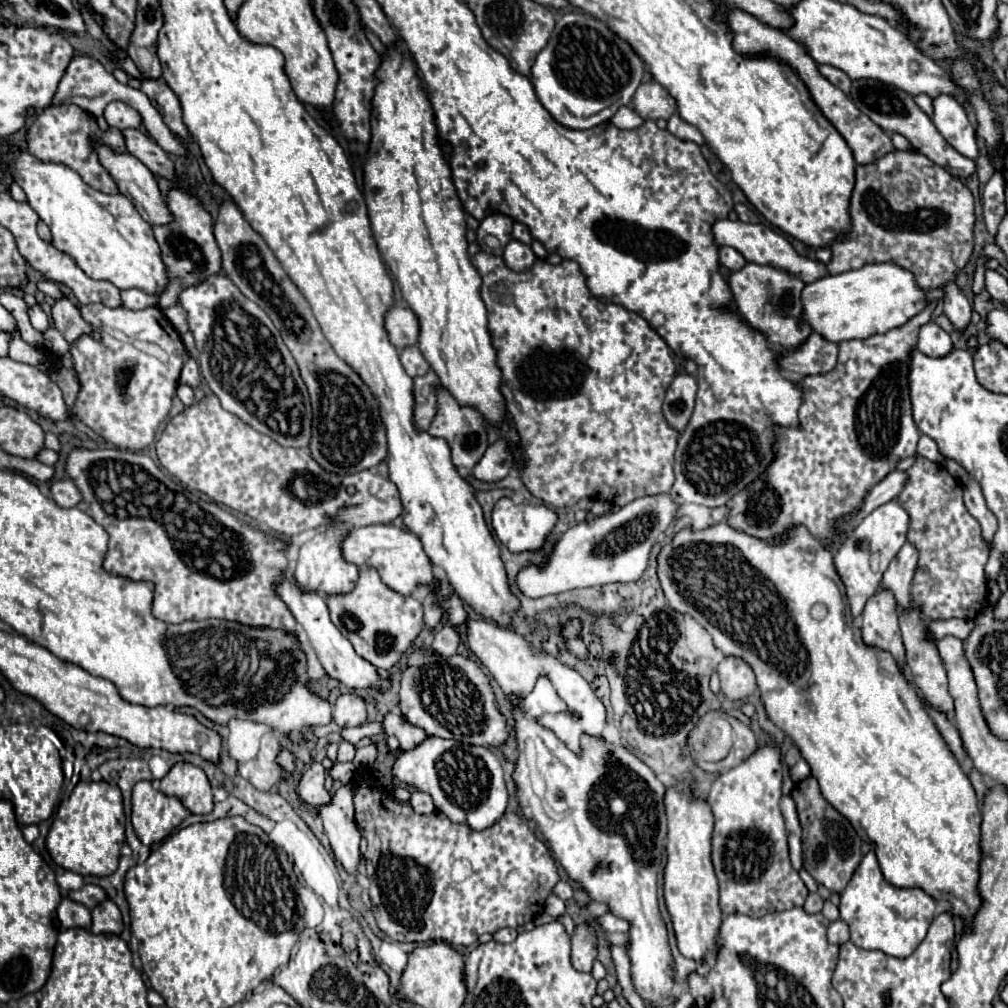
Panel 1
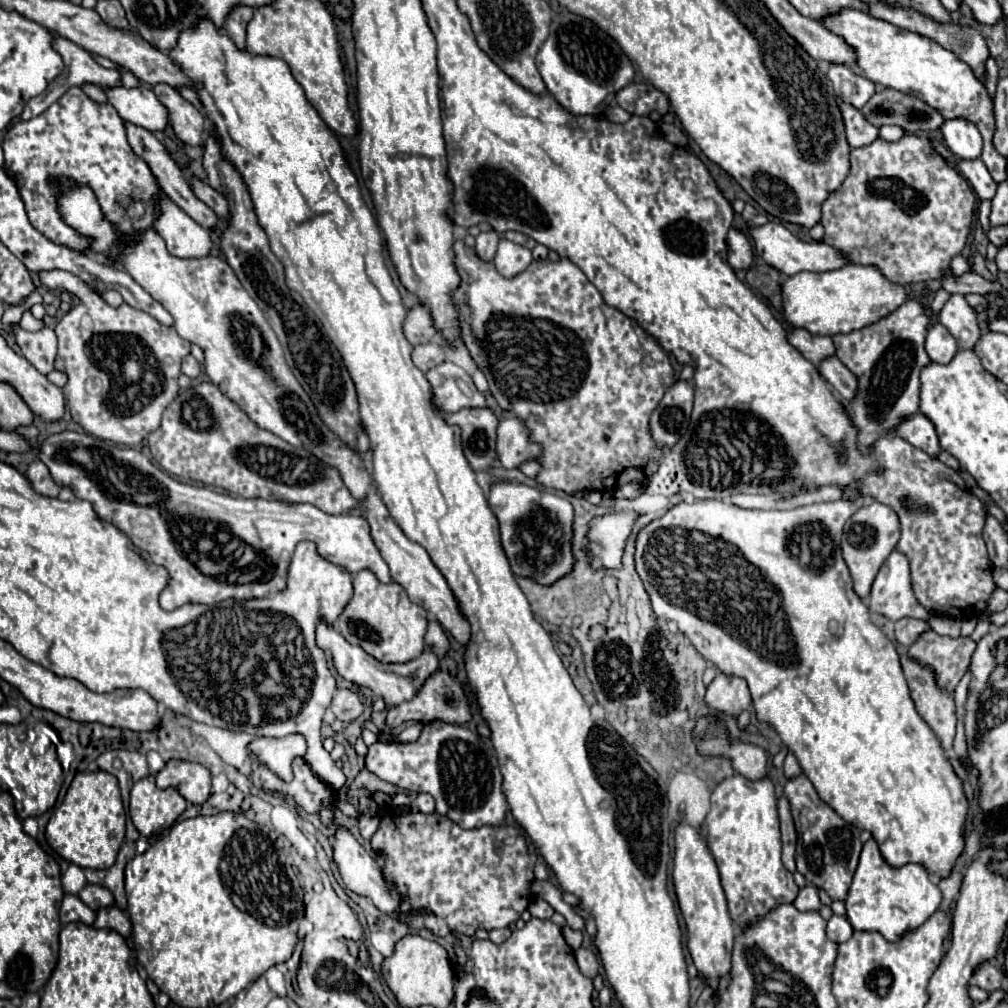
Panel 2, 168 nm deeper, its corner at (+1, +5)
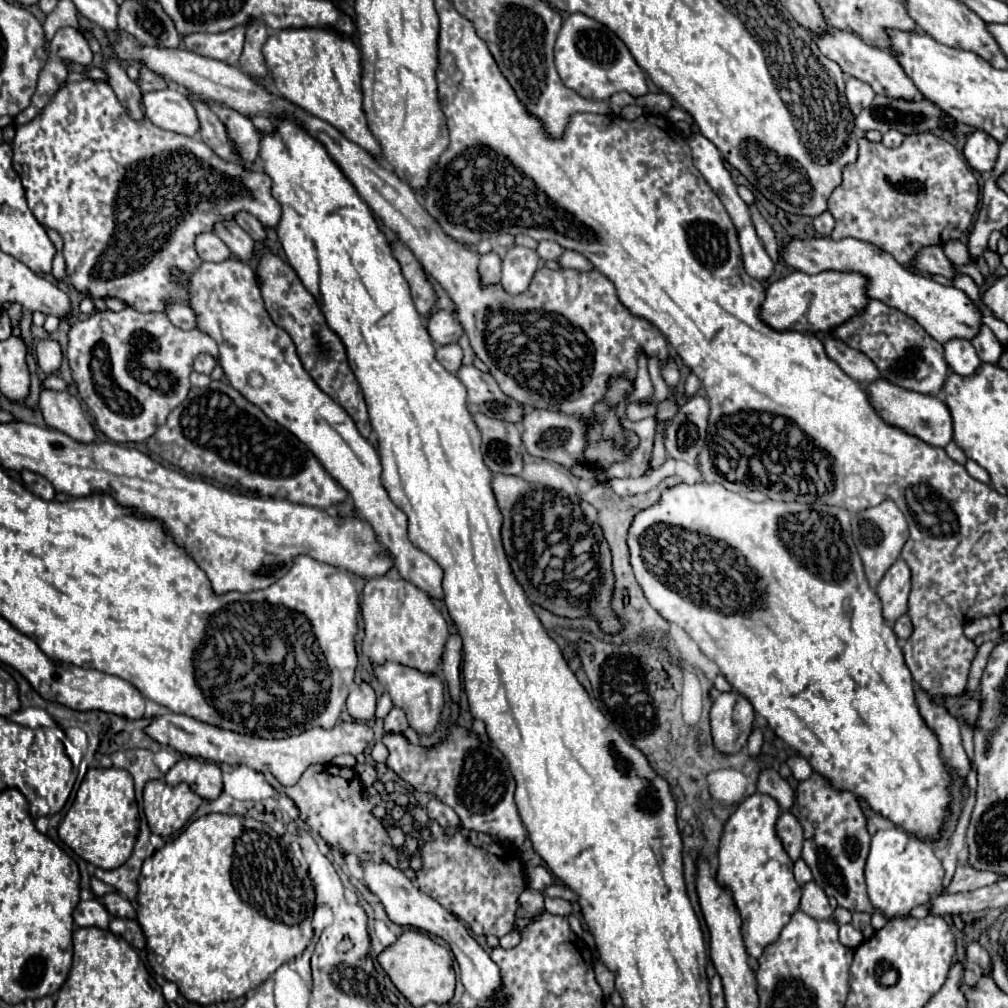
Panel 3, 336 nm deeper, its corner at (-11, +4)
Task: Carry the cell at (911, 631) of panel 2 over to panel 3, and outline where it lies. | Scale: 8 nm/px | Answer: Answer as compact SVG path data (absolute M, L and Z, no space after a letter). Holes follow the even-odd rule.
M902 615L896 623L894 623L894 633L898 635L898 639L906 641L912 635L912 621L910 615Z

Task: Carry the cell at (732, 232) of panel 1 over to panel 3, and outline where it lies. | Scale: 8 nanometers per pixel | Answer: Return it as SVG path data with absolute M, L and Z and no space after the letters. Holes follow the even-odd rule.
M792 237L788 245L782 249L782 259L796 271L804 271L808 275L816 275L822 271L858 271L868 277L868 291L874 291L874 299L888 303L890 307L900 309L902 313L916 319L936 341L946 343L948 339L962 337L972 339L982 323L978 309L974 303L956 287L944 287L936 283L928 275L918 275L912 269L900 267L892 255L880 251L872 243L864 243L858 239L840 239L834 241L830 237L820 239L796 239Z

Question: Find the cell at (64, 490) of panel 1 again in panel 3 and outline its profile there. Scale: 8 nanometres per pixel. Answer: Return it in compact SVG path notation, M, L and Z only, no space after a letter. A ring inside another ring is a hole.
M22 471L22 473L20 473L20 479L22 479L22 483L24 483L32 493L40 495L42 499L48 499L48 501L54 499L56 491L54 491L52 483L48 483L48 479L44 479L42 475L32 473L32 471Z

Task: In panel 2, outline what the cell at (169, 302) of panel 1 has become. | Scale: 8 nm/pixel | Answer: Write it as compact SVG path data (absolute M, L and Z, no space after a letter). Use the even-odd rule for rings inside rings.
M164 194L156 196L156 200L160 202L160 216L154 222L154 228L164 238L168 252L178 258L208 256L212 250L210 234Z

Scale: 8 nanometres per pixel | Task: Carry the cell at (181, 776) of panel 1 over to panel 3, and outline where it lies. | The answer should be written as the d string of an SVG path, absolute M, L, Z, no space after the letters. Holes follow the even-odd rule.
M184 755L168 773L168 785L188 783L196 795L202 799L216 799L222 793L222 773L216 763L200 761Z

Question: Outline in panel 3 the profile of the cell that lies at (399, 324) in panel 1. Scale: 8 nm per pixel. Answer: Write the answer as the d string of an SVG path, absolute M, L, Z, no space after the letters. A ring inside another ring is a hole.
M436 311L434 315L430 315L426 329L436 347L456 343L460 339L460 335L464 333L460 323L456 321L454 313L448 313L448 311Z

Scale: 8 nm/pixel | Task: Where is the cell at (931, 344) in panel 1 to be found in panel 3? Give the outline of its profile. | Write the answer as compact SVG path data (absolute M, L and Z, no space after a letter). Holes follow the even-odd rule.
M950 339L944 343L944 359L958 375L972 375L980 365L980 357L968 339Z

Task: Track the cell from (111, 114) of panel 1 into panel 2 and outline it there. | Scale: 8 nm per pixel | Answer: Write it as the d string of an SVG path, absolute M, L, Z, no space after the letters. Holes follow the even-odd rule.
M116 86L116 90L106 90L106 96L122 120L142 126L150 132L164 130L170 122L166 106L150 88L138 86L128 90L124 86Z

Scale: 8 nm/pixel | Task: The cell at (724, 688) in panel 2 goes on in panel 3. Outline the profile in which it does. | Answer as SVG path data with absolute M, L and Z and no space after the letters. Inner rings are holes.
M738 691L720 693L710 709L712 737L716 749L724 753L736 753L746 745L746 739L754 723L752 703Z

